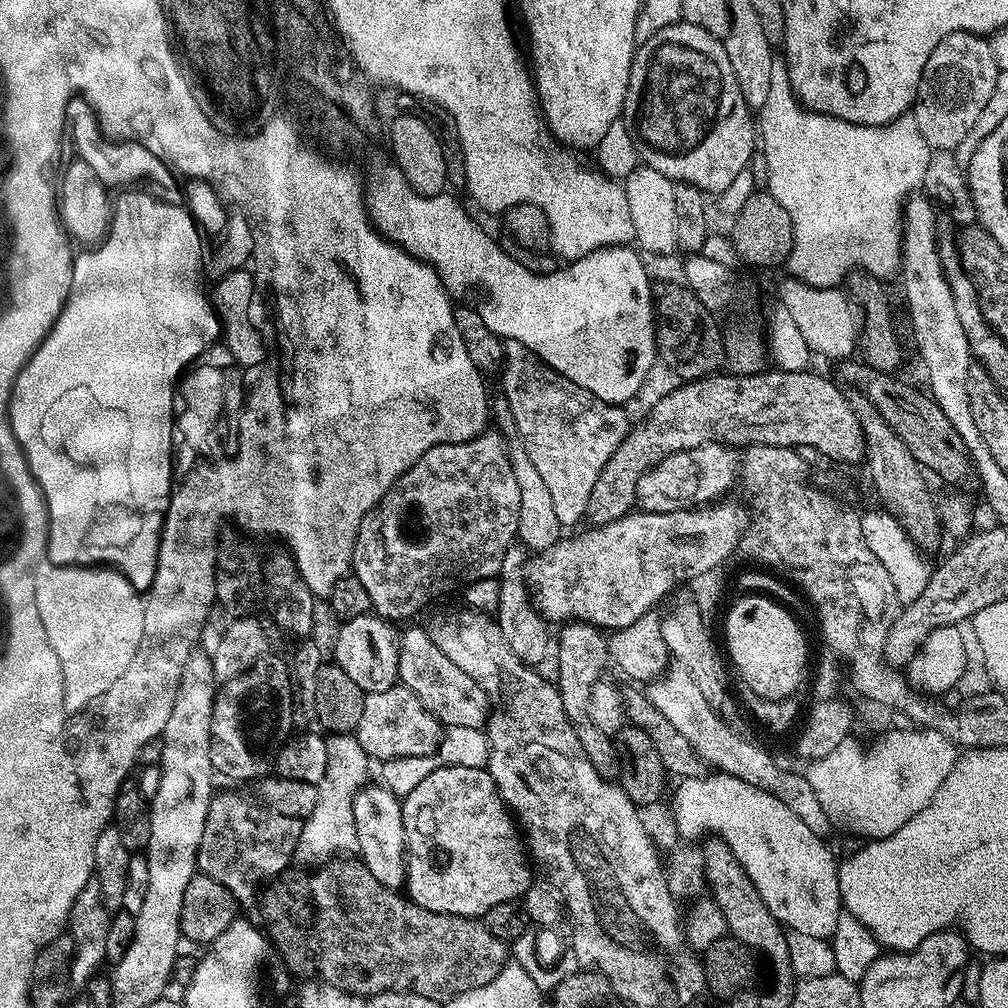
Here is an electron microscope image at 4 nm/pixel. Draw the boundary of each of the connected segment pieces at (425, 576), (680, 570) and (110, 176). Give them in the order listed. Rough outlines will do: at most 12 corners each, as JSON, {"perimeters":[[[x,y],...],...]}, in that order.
{"perimeters":[[[500,432],[426,450],[362,518],[375,615],[499,577],[519,503]],[[727,500],[633,510],[526,564],[549,622],[625,628],[728,564]],[[86,92],[70,96],[62,138],[115,193],[154,174],[178,200],[162,154],[100,124]]]}

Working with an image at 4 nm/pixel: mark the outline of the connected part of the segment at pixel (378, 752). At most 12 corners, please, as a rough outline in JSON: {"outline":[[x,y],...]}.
{"outline":[[410,689],[367,693],[354,735],[376,762],[439,749]]}

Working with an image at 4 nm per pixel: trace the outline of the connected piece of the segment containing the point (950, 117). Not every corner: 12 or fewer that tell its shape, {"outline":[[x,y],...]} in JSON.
{"outline":[[983,36],[934,46],[914,105],[918,130],[951,153],[999,73]]}

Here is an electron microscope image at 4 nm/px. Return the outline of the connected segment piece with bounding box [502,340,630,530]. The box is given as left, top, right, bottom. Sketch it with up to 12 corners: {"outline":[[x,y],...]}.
{"outline":[[505,343],[502,396],[561,529],[630,427]]}

